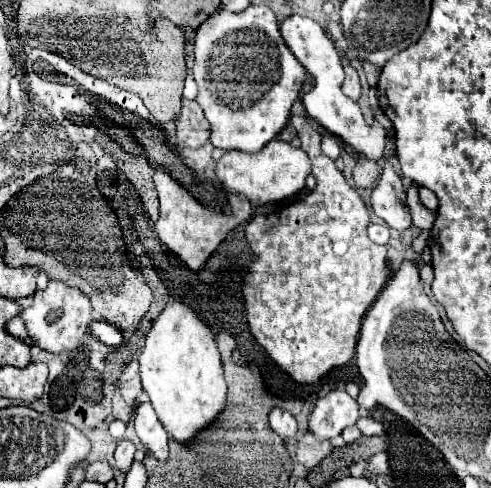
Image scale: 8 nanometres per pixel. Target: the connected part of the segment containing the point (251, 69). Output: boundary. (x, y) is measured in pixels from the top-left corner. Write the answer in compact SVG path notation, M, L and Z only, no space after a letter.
M249 6L237 14L217 10L199 26L193 78L199 86L197 102L211 124L211 144L221 150L259 152L285 128L305 68L281 38L275 14L267 6Z

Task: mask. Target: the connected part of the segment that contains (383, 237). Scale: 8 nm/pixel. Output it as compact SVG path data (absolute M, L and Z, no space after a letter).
M369 224L367 234L369 234L369 238L371 238L375 244L387 244L387 240L390 238L389 228L380 224Z

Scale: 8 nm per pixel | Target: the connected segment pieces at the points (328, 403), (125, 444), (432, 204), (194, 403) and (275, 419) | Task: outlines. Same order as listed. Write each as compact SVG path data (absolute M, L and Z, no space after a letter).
M331 390L317 400L309 418L309 430L319 440L329 440L333 436L339 436L343 428L353 426L357 418L357 402L345 390Z
M119 440L117 448L115 448L115 468L127 472L131 462L133 462L133 454L135 454L135 446L131 440Z
M419 188L419 200L425 208L429 208L429 210L437 210L437 196L435 196L431 190L427 190L427 188Z
M181 300L167 304L153 322L139 356L139 366L143 388L149 394L159 420L167 434L177 442L185 444L195 438L225 406L227 384L215 334L199 312L189 304L181 304Z
M273 408L269 412L269 424L271 428L283 438L293 438L297 434L297 420L287 412L287 410L281 410L281 408Z

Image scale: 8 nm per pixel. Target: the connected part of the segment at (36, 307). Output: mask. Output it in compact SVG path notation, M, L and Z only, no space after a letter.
M49 280L45 290L39 290L35 294L33 306L25 308L23 312L19 312L9 324L7 324L7 332L11 336L17 336L29 344L39 344L43 350L47 352L63 352L63 350L75 350L90 327L91 333L91 304L89 298L79 290L79 288L71 288L63 282L55 282Z

